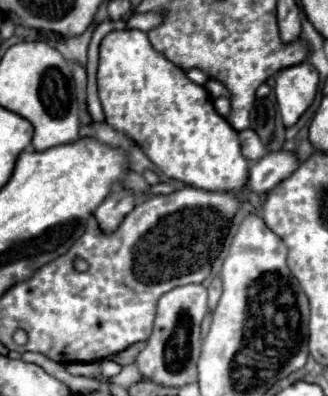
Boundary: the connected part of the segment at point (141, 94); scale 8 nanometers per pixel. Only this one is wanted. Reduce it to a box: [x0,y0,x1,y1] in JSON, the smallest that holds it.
[98,31,248,193]

